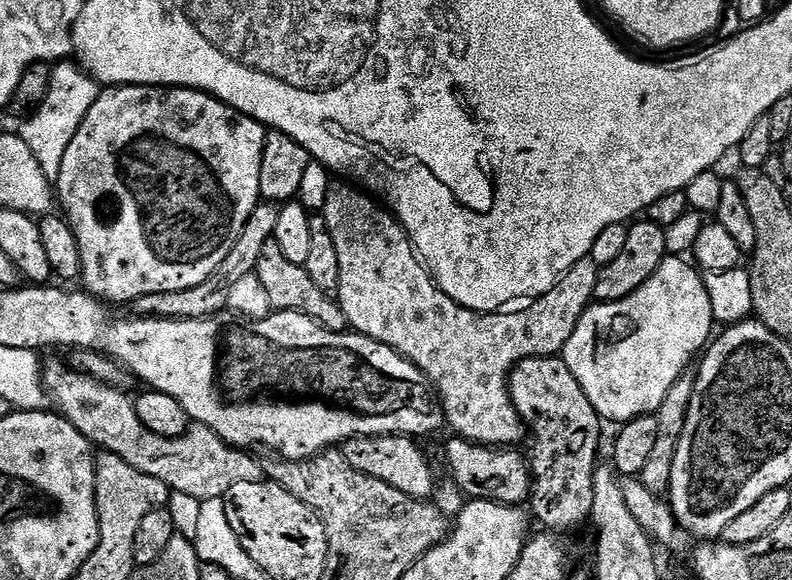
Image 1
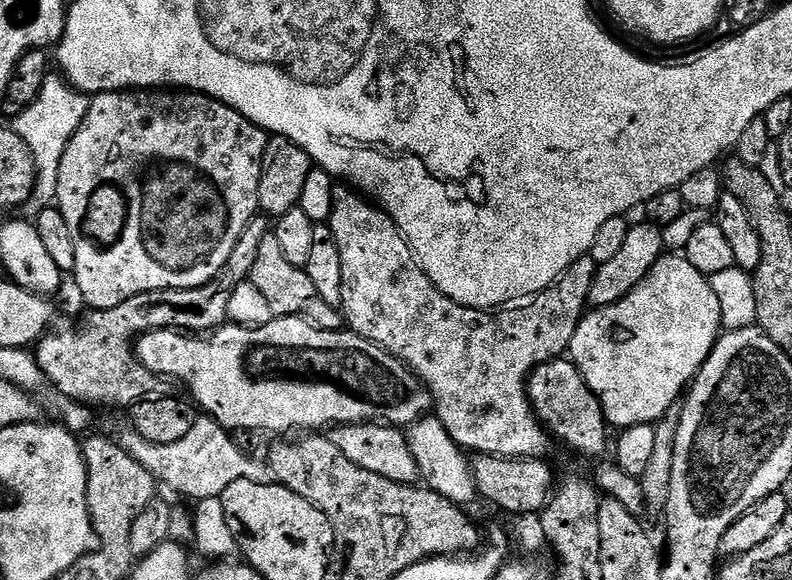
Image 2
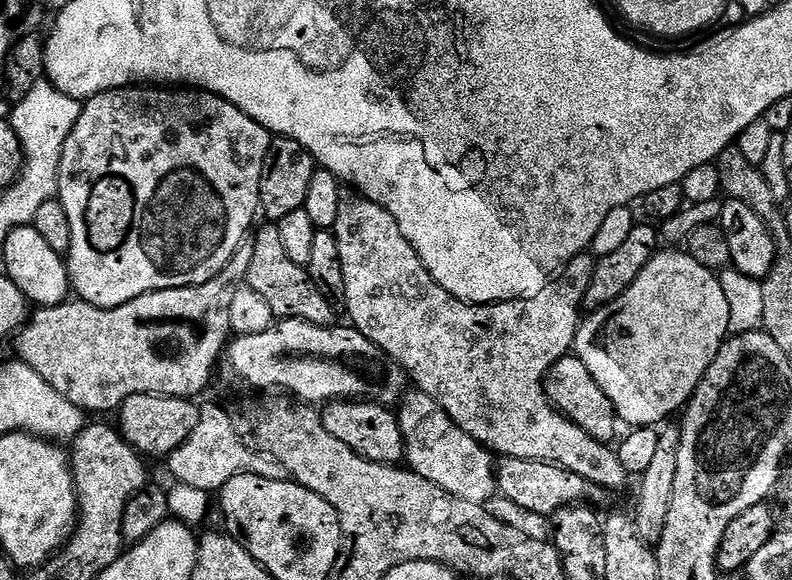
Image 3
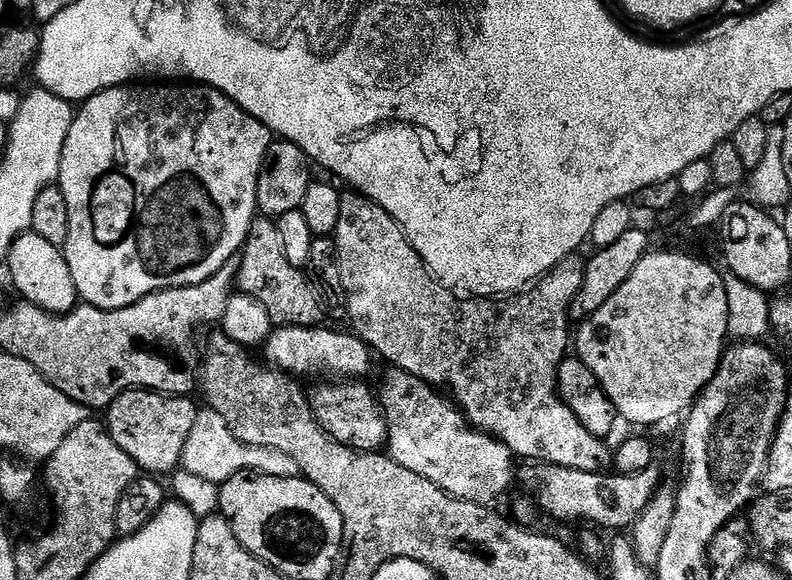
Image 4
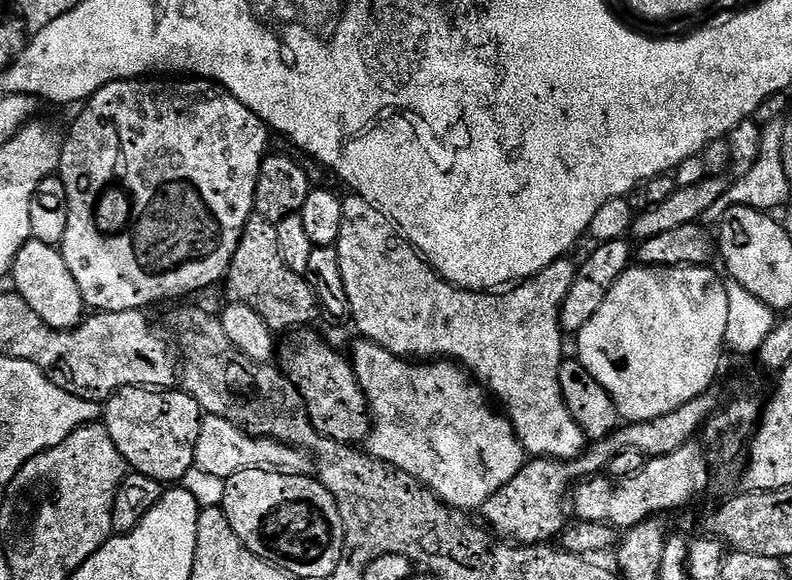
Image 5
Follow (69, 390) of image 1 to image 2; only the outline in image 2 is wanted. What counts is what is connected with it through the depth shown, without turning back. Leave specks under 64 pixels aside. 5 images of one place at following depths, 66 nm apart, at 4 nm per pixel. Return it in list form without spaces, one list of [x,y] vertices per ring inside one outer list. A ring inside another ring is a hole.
[[[204,414],[197,419],[195,426],[190,430],[190,434],[186,434],[186,438],[178,438],[178,442],[170,442],[169,444],[151,444],[146,438],[142,438],[135,430],[127,430],[121,436],[118,436],[118,443],[129,452],[135,460],[142,466],[146,466],[146,470],[161,485],[164,484],[172,492],[177,492],[180,496],[189,496],[192,502],[197,502],[206,498],[220,497],[226,490],[226,486],[230,486],[230,482],[238,482],[239,480],[258,480],[263,481],[264,468],[256,460],[251,460],[238,445],[235,444],[233,433],[227,428],[223,428],[217,420],[213,420],[211,416]]]

